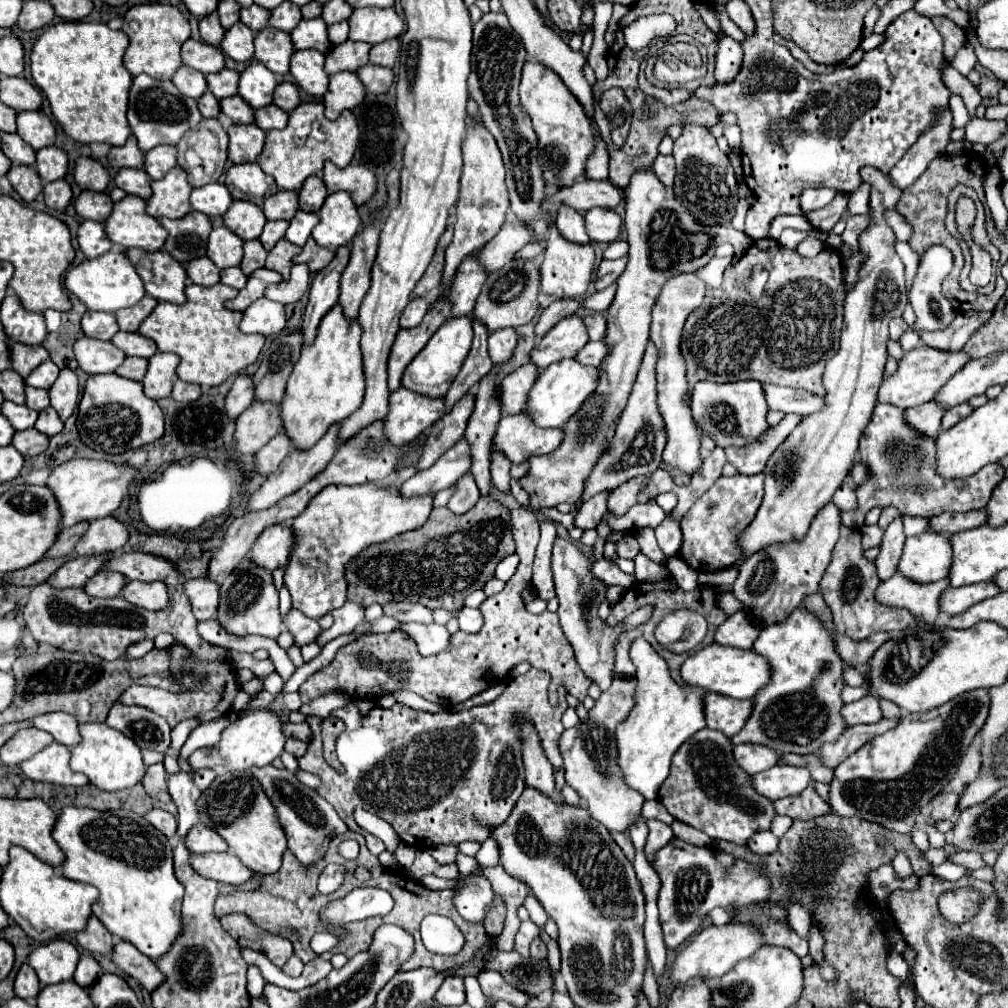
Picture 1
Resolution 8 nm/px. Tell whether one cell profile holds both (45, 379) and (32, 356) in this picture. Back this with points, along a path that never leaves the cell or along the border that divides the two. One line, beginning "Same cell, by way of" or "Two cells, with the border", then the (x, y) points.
Two cells, with the border (25, 379), (34, 368), (50, 359)

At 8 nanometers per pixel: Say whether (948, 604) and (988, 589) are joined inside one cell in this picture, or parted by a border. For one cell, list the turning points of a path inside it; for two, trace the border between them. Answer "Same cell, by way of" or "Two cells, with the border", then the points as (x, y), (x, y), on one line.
Same cell, by way of (965, 594)

